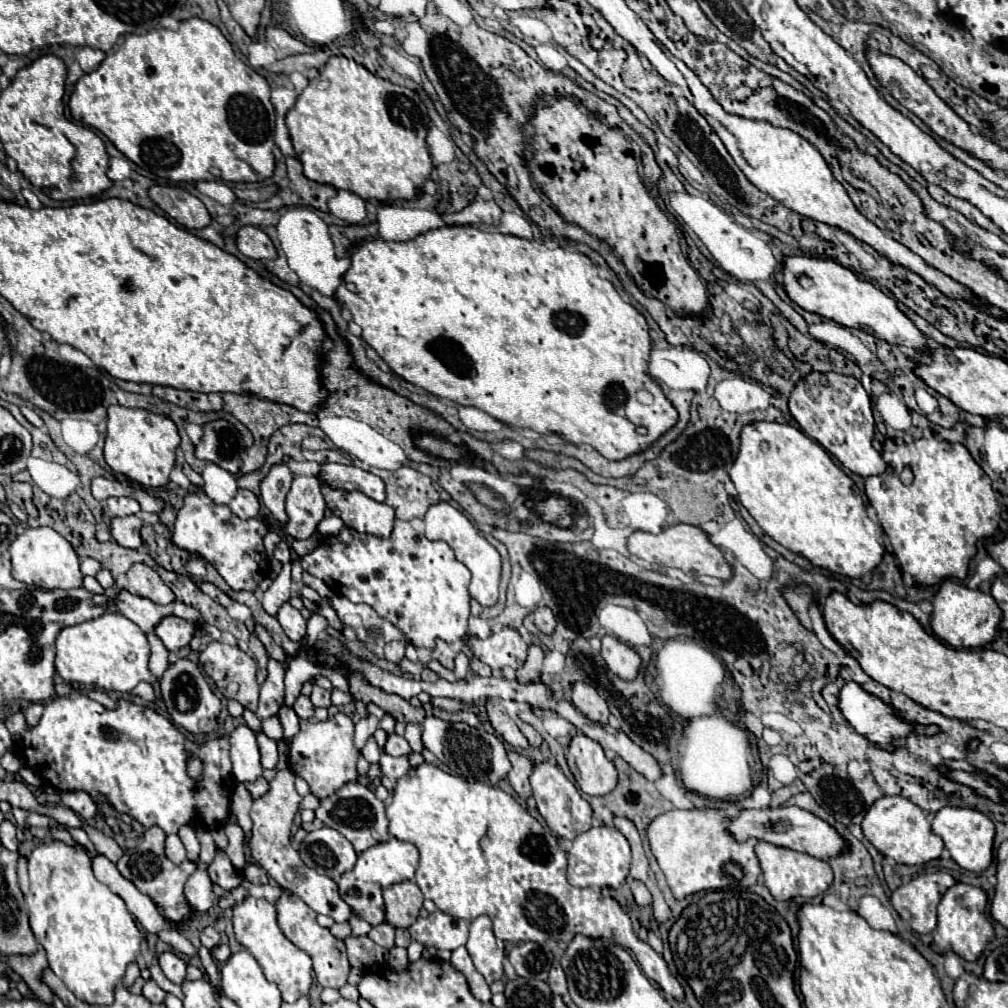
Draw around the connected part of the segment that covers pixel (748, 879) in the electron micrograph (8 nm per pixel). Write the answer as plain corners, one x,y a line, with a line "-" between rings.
671,810
657,816
647,826
647,838
659,868
677,900
703,890
723,890
727,886
753,886
761,874
753,852
757,840
737,842
725,830
727,818
715,810

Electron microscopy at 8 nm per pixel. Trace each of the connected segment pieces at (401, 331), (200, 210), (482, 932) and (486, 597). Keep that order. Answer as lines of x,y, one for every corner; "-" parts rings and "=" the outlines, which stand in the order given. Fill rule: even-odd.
443,226
437,230
429,230
425,234
419,234
417,238
407,240
407,242
365,240
359,244
359,248
355,248
355,252
351,252
349,258
351,258
349,284
353,286
353,290
349,290
347,284
341,284
335,290
337,302
349,308
353,322
361,328
363,342
371,346
391,366
391,370
399,378
425,388
429,394
451,400
461,406
475,406
487,412
489,416
497,418
499,422
515,426
515,428
531,428
539,434
557,434
571,444
593,446
607,460
623,460
631,454
637,454
639,450
645,450
649,444
653,444
671,426
675,426
677,410
665,398
659,384
647,372
651,338
649,338
649,326
645,318
631,304
621,300
619,292
613,288
609,280
599,278
595,264
587,256
579,252
563,250
563,248
551,250
543,242
523,240
523,238
507,236
501,232
487,230
487,228
-
611,388
621,390
621,394
615,398
609,396
-
639,426
645,426
647,434
639,434
637,432
=
151,186
147,196
153,204
157,204
167,216
171,216
177,224
185,226
187,230
199,230
209,226
211,216
205,204
177,186
=
479,916
471,922
467,952
475,964
475,968
485,976
491,984
504,978
503,963
506,959
504,950
497,950
496,938
491,928
489,916
=
447,502
433,504
425,514
425,536
429,540
443,540
455,552
455,558
471,570
469,596
477,600
481,606
495,606
499,598
499,580
501,580
501,556
499,552
481,536
481,532
469,522
469,518
453,508

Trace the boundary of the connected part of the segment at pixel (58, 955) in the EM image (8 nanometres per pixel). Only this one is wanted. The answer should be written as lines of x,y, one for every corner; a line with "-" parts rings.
63,842
39,844
29,856
31,892
25,898
29,908
29,924
37,942
47,950
49,968
65,982
65,986
83,1002
111,1004
115,986
125,976
127,964
135,962
141,946
141,932
135,926
125,902
101,884
91,870
91,860
81,846
67,846

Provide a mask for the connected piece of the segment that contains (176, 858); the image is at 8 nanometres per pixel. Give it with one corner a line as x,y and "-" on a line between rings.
169,834
165,840
165,854
171,862
181,864
185,860
185,846
177,834

